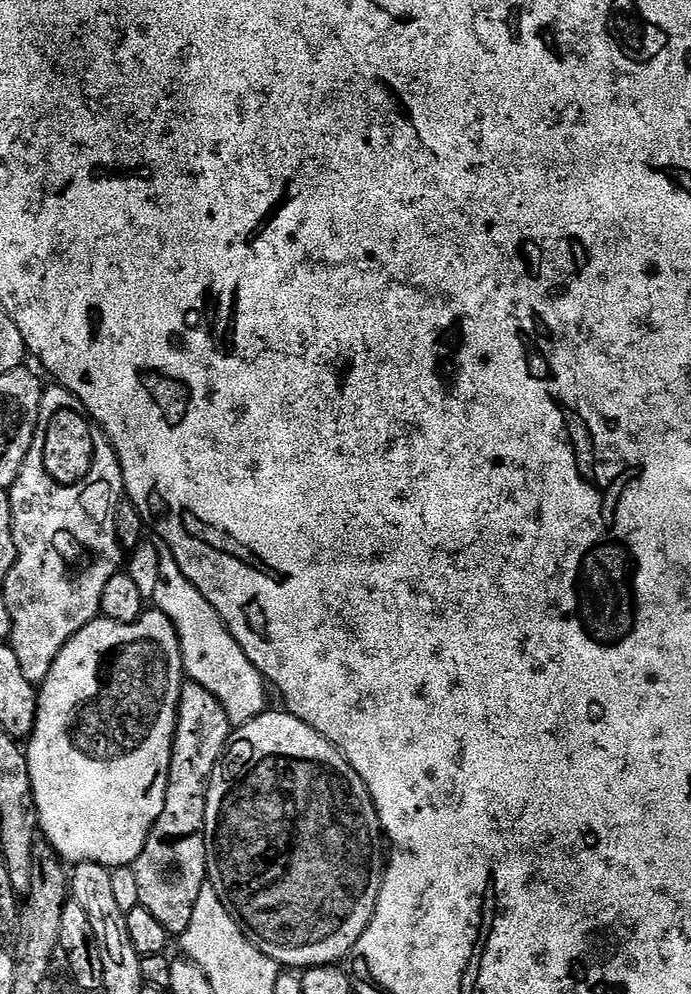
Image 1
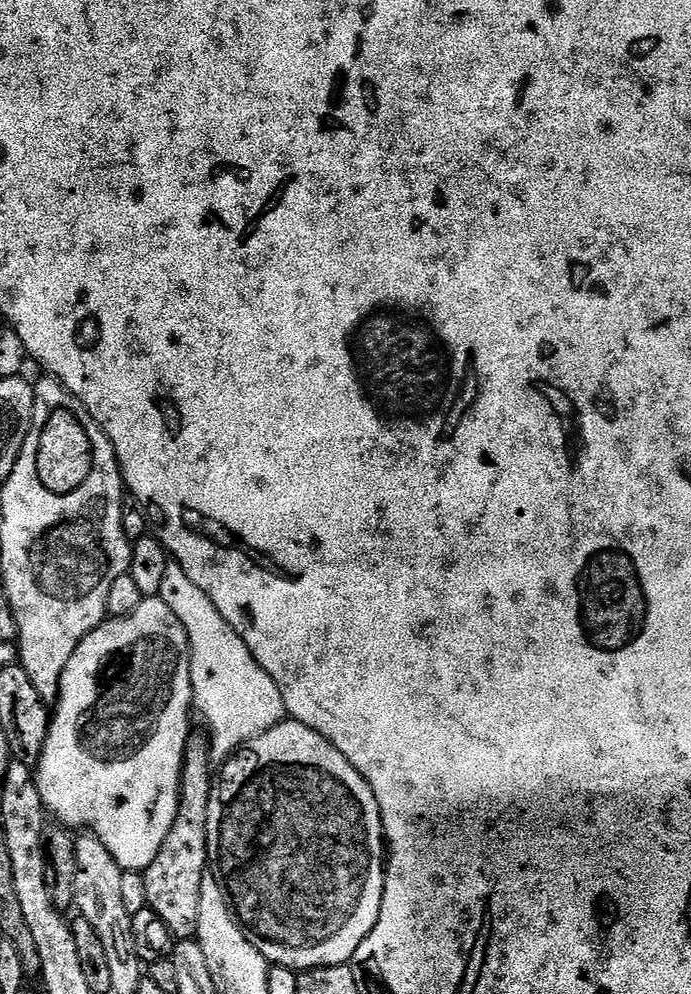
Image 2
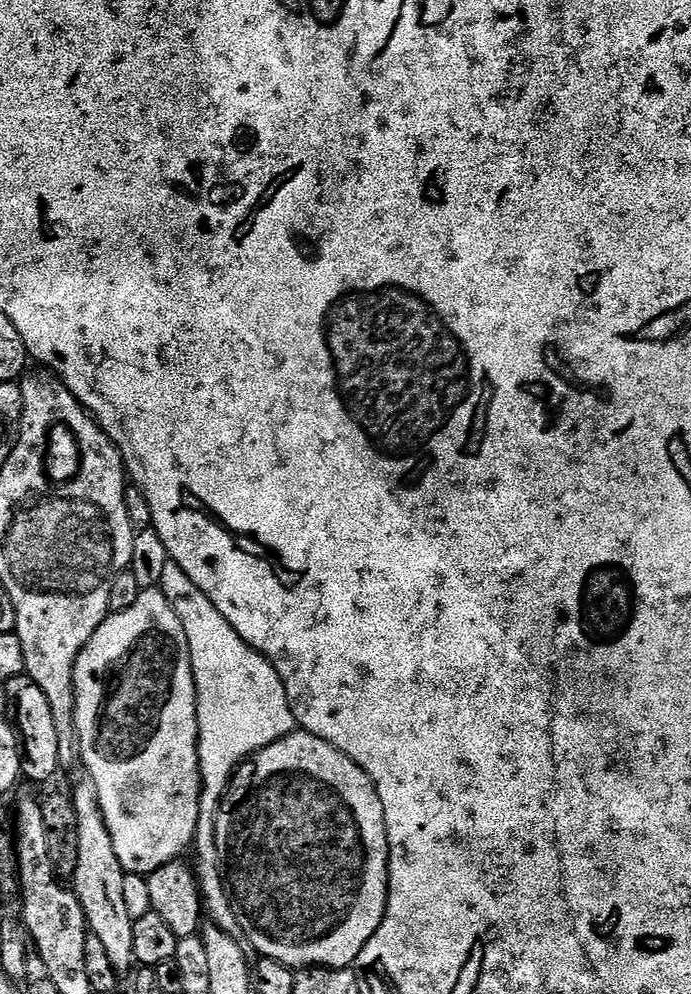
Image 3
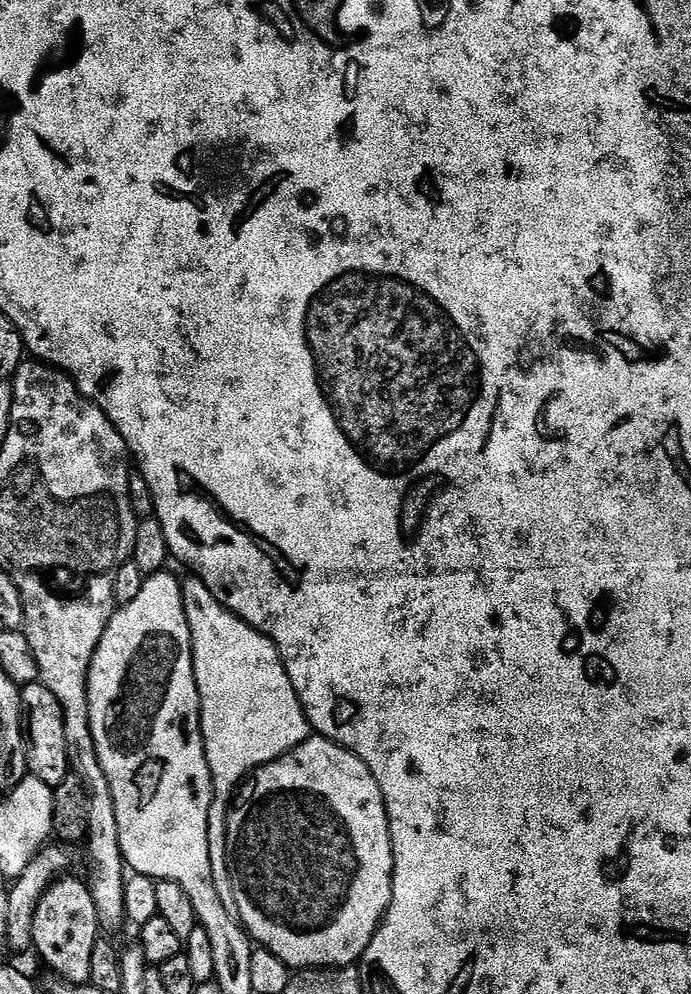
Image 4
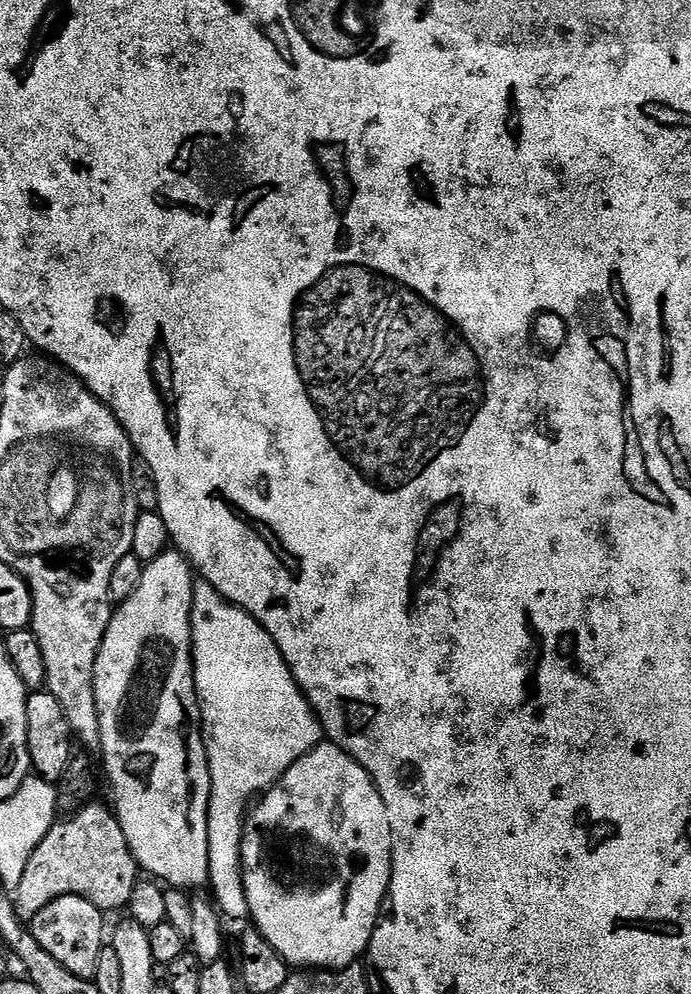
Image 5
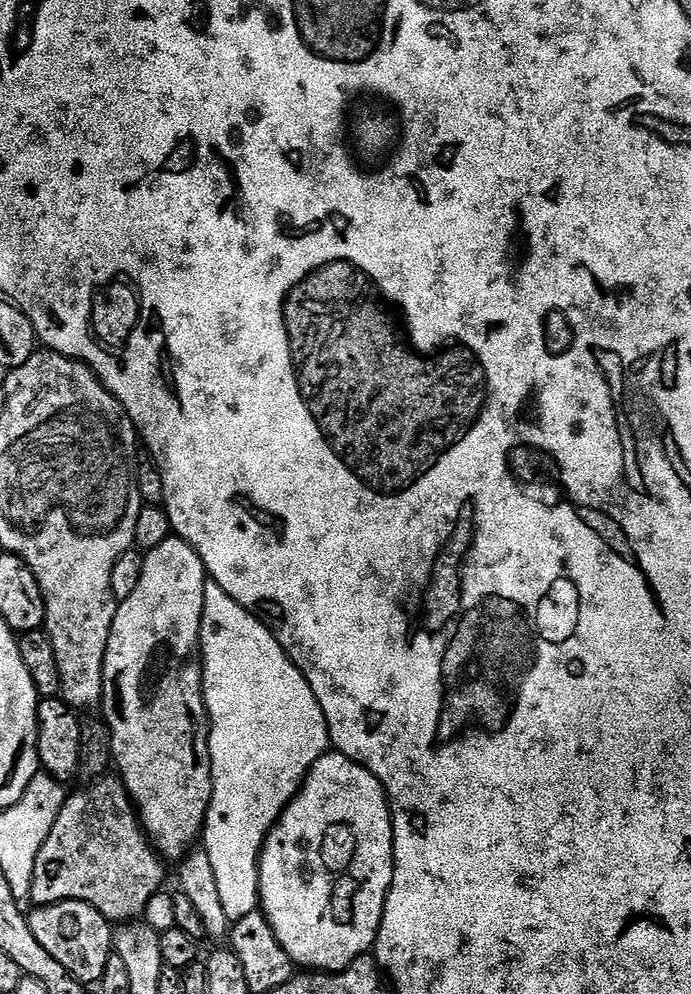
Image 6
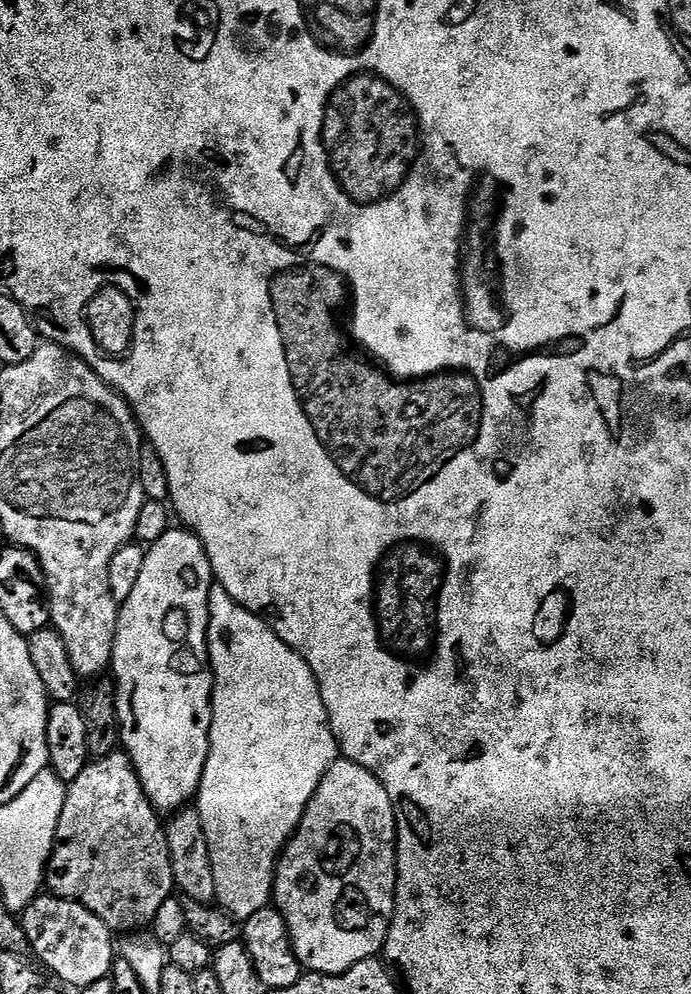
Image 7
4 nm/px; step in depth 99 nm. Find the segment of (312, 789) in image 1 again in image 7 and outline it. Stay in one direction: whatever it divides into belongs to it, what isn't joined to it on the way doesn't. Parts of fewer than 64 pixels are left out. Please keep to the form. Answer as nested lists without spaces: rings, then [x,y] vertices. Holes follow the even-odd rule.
[[[338,759],[318,782],[296,835],[288,839],[276,862],[274,904],[286,918],[301,969],[341,976],[358,962],[383,953],[396,909],[396,815],[382,782],[358,762]]]

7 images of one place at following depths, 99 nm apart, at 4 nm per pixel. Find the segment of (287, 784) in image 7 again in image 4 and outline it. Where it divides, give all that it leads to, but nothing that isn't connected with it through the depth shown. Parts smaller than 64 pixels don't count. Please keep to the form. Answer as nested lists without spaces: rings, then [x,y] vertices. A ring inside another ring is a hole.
[[[191,574],[185,577],[180,580],[180,589],[190,626],[194,678],[200,695],[200,733],[204,736],[206,762],[212,775],[210,862],[218,898],[222,898],[222,906],[232,910],[236,903],[228,877],[230,805],[240,785],[256,769],[282,758],[308,739],[310,725],[274,642],[218,603],[200,577]]]

